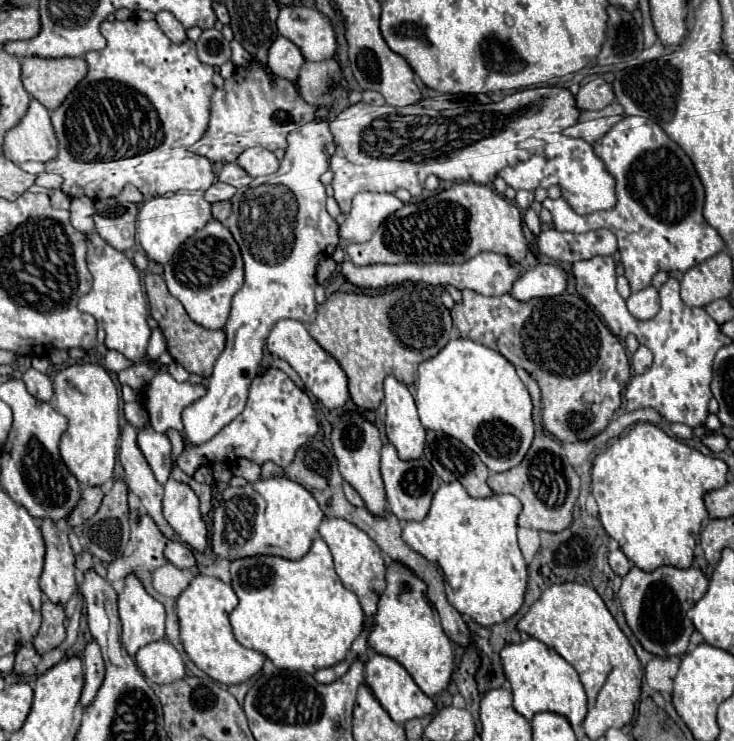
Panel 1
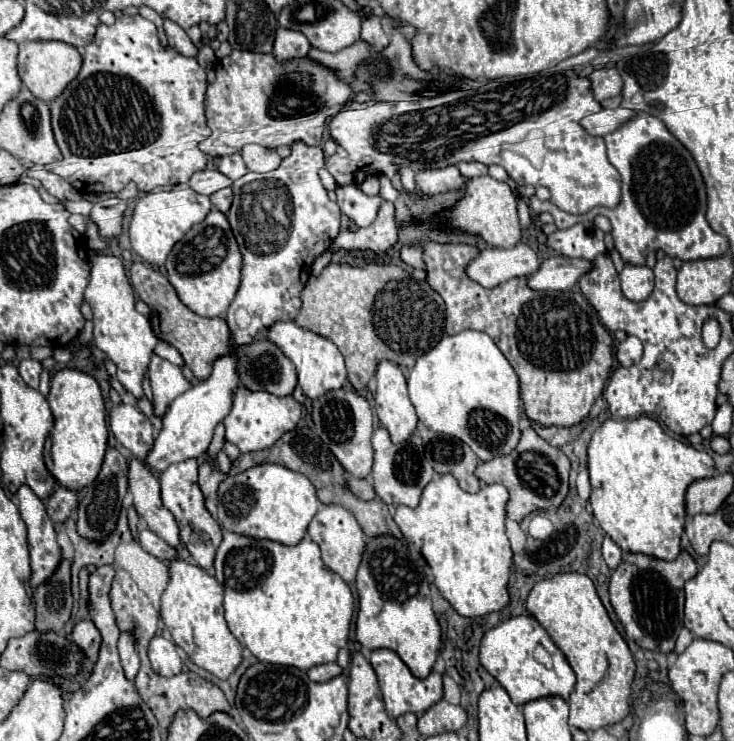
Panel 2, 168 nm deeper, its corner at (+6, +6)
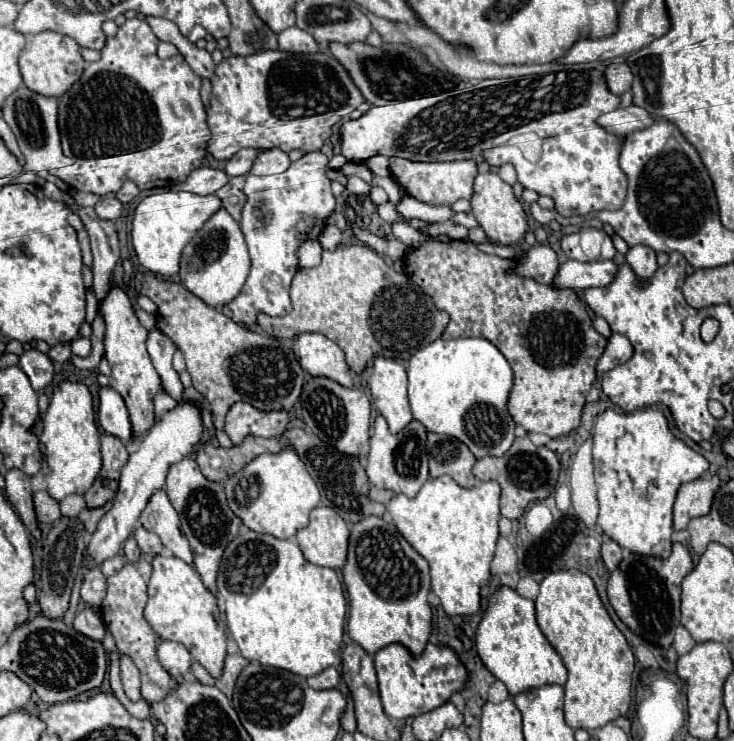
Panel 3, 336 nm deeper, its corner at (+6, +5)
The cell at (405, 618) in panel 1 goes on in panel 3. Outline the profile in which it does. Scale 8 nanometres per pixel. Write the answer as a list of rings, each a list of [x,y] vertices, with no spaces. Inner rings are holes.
[[[366,517],[350,525],[348,561],[342,567],[348,591],[348,635],[366,653],[374,655],[390,643],[406,645],[420,655],[428,643],[432,609],[428,605],[430,569],[422,555],[382,517]]]

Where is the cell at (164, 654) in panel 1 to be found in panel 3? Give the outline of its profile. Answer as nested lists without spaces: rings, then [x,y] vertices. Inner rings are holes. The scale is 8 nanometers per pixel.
[[[162,641],[158,645],[158,661],[160,665],[174,677],[182,679],[186,673],[190,673],[192,665],[192,655],[182,643],[174,641]]]

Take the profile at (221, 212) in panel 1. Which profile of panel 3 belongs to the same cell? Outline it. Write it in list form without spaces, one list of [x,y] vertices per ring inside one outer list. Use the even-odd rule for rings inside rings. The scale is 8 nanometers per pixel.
[[[246,175],[232,177],[222,189],[216,191],[216,195],[220,197],[224,209],[226,209],[236,221],[240,221],[240,217],[242,217],[242,207],[244,207],[244,203],[246,203],[246,195],[244,195],[244,191],[242,191],[244,181],[246,181]]]

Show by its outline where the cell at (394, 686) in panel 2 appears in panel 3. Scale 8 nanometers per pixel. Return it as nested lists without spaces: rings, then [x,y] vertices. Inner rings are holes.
[[[394,643],[374,655],[378,685],[384,713],[390,719],[402,721],[444,705],[452,693],[462,691],[468,681],[468,671],[450,647],[428,643],[422,655],[412,655],[404,645]]]

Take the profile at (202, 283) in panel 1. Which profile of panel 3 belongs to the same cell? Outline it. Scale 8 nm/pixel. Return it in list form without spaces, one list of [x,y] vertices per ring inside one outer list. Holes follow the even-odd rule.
[[[220,209],[204,223],[204,227],[184,247],[178,275],[182,285],[196,297],[200,297],[206,305],[220,307],[230,303],[230,299],[238,295],[238,291],[246,281],[248,271],[250,271],[250,257],[240,225],[230,217],[226,209]]]

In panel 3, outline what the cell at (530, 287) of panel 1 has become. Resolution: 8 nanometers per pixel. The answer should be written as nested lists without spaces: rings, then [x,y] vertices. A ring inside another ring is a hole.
[[[564,261],[558,279],[554,279],[554,287],[560,289],[574,289],[584,291],[590,287],[606,287],[612,283],[614,275],[618,271],[618,265],[614,261]]]

